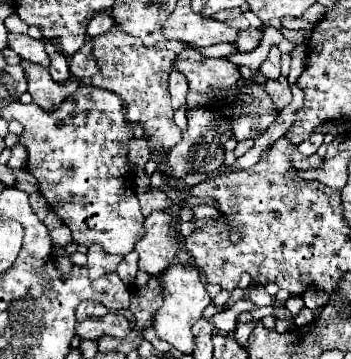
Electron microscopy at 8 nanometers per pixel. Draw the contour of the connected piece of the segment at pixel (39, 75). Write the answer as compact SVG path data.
M20 61L20 65L26 71L28 93L46 111L56 109L70 93L74 93L80 87L80 83L74 81L74 77L70 79L70 83L56 83L54 79L50 79L50 73L46 67L38 67L30 61Z

